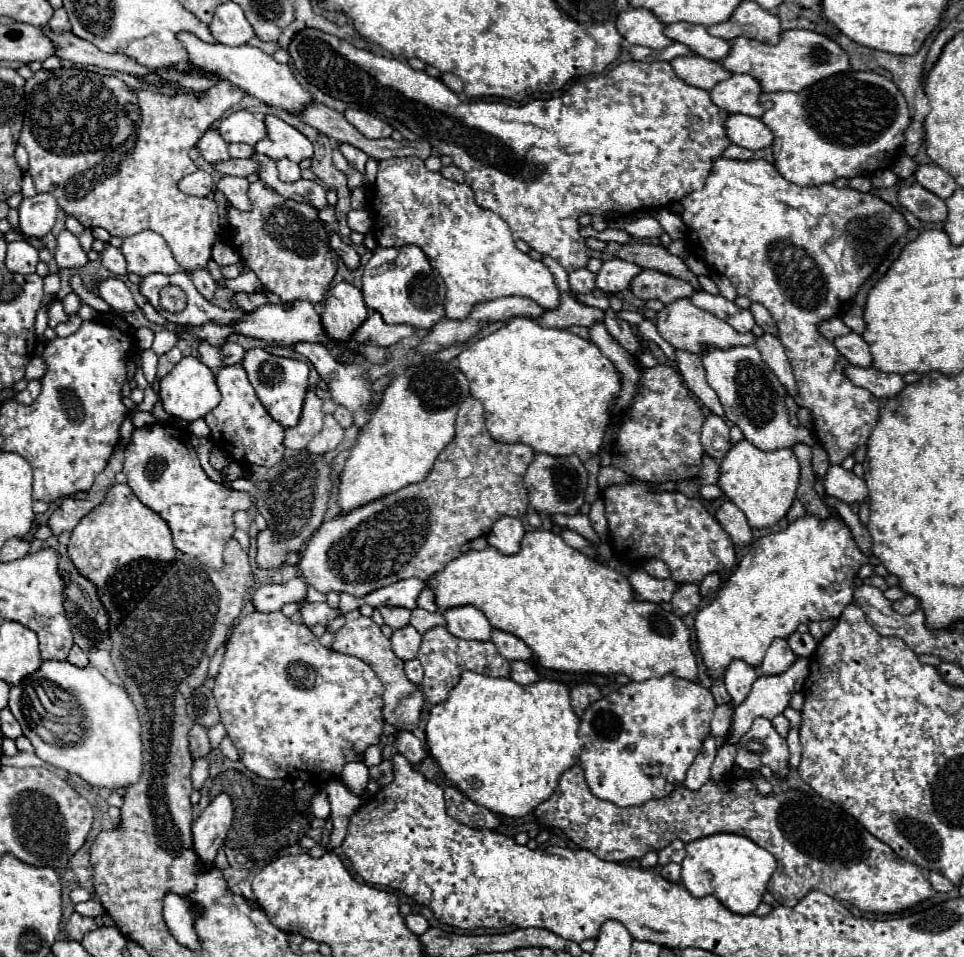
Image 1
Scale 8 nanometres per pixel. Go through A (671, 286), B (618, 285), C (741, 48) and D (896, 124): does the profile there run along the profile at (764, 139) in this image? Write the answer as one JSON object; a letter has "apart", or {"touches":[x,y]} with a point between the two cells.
{"A":"apart","B":"apart","C":"apart","D":{"touches":[770,131]}}

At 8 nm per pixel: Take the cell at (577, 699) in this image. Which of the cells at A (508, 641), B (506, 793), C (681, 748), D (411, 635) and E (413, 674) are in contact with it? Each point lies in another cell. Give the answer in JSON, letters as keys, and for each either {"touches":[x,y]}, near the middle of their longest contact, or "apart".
{"A":"apart","B":{"touches":[571,705]},"C":{"touches":[589,705]},"D":"apart","E":"apart"}

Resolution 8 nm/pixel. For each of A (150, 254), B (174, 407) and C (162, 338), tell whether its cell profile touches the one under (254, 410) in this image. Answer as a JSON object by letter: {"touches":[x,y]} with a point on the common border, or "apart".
{"A":"apart","B":{"touches":[219,394]},"C":"apart"}

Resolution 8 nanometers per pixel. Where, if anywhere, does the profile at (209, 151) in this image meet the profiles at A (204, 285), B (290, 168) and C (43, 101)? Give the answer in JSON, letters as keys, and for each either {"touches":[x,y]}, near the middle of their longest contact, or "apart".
{"A":"apart","B":"apart","C":{"touches":[202,135]}}

